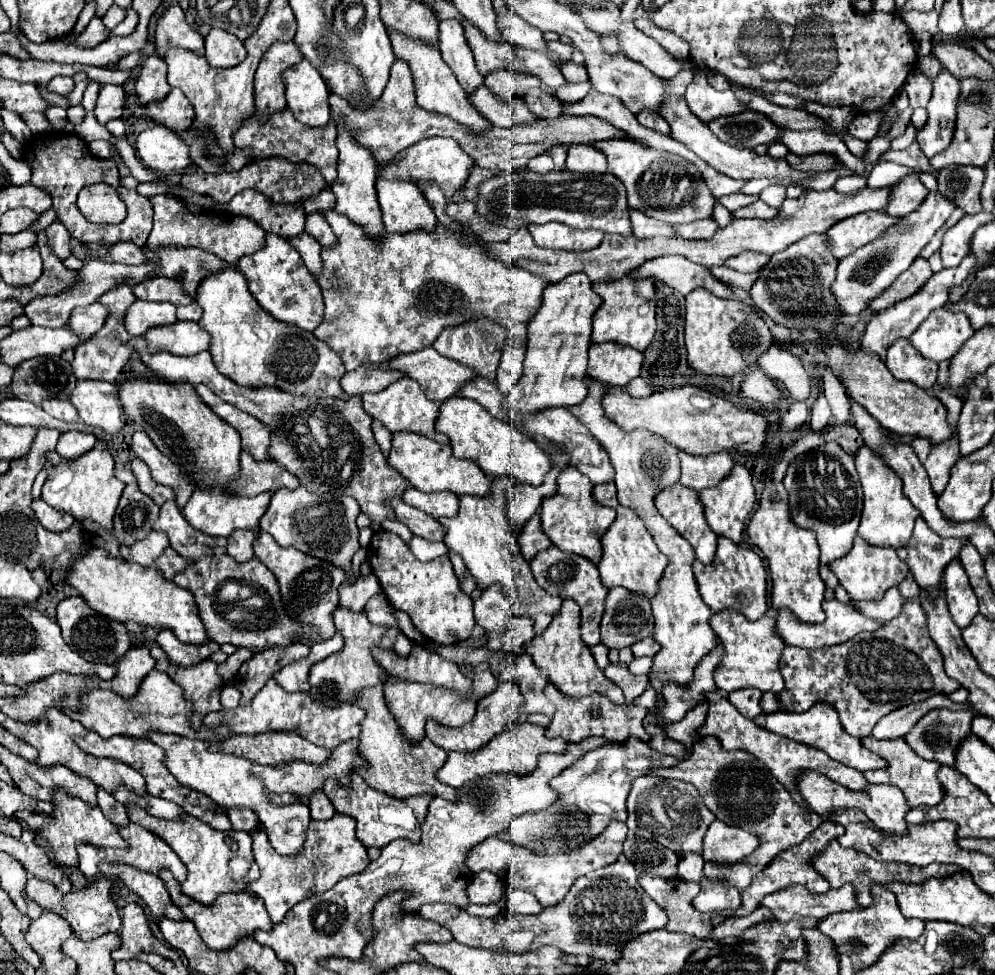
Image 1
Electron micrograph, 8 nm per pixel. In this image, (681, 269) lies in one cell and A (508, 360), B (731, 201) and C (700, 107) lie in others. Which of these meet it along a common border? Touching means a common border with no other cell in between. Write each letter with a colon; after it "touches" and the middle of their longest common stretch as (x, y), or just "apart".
A: apart
B: apart
C: apart

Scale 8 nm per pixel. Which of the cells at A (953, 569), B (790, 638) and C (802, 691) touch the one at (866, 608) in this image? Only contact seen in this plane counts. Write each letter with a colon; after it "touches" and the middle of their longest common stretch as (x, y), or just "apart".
A: apart
B: touches (864, 615)
C: touches (896, 615)

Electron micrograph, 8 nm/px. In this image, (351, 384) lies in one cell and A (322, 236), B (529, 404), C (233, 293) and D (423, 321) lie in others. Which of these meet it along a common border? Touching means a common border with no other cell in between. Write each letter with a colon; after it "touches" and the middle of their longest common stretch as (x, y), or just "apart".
A: apart
B: apart
C: touches (341, 386)
D: touches (354, 369)

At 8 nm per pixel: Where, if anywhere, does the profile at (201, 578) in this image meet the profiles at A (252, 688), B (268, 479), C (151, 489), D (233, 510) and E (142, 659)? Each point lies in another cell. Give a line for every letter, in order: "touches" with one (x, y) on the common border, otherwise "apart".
A: touches (286, 645)
B: apart
C: touches (166, 501)
D: touches (199, 530)
E: apart

